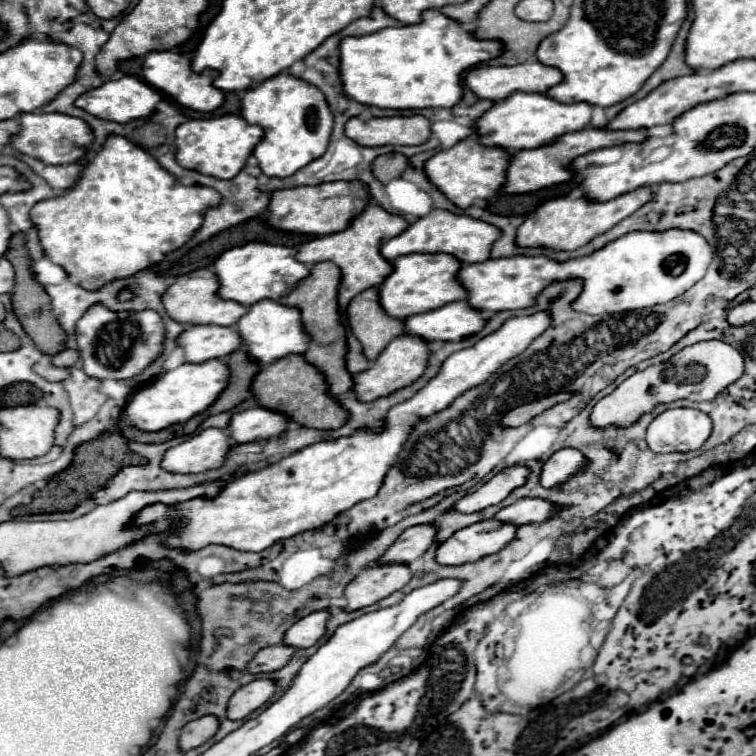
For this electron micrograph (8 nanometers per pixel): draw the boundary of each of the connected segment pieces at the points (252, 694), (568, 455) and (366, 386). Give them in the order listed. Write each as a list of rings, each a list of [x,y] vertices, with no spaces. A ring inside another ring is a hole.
[[[254,680],[234,692],[228,700],[226,716],[228,720],[246,720],[254,710],[264,706],[272,694],[276,692],[276,684],[272,680]]]
[[[562,448],[556,454],[548,458],[548,462],[542,466],[540,472],[540,484],[544,488],[552,488],[560,482],[566,482],[572,474],[582,470],[586,466],[586,458],[580,450],[574,448]]]
[[[398,336],[394,338],[380,354],[378,358],[370,364],[368,370],[364,372],[358,372],[354,374],[354,394],[356,394],[356,400],[358,402],[372,402],[376,398],[382,398],[382,396],[388,396],[408,384],[412,384],[416,378],[422,376],[422,372],[426,370],[426,364],[428,364],[428,356],[430,356],[430,350],[428,350],[428,344],[418,338],[418,336]]]

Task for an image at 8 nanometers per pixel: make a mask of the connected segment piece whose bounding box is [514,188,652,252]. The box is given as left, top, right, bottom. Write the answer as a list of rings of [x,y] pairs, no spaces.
[[[638,188],[634,192],[626,192],[608,202],[588,202],[586,198],[556,198],[542,206],[538,206],[516,230],[516,248],[550,248],[550,250],[576,250],[588,244],[594,236],[604,234],[620,220],[628,218],[632,212],[642,208],[652,200],[650,188]]]

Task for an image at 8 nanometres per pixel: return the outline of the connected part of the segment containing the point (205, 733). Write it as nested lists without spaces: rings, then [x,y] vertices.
[[[202,716],[198,720],[188,722],[180,732],[180,750],[188,752],[192,748],[202,746],[208,742],[218,730],[218,718],[216,716]]]

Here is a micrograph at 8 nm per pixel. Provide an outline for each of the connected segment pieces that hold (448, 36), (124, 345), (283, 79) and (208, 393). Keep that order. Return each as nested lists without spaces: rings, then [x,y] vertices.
[[[426,10],[420,24],[384,28],[366,36],[346,36],[340,44],[340,72],[342,72],[342,90],[352,100],[358,100],[366,106],[390,108],[390,110],[422,110],[422,108],[452,108],[462,98],[460,76],[464,70],[478,66],[486,60],[500,56],[502,44],[494,40],[478,40],[474,32],[466,32],[460,24],[440,10]]]
[[[94,304],[76,324],[76,342],[82,368],[88,376],[100,380],[124,380],[140,374],[160,356],[164,342],[164,322],[154,310],[114,312],[104,304]]]
[[[278,74],[250,88],[242,96],[242,118],[264,130],[262,140],[254,148],[254,158],[266,176],[288,178],[312,160],[320,158],[330,140],[334,116],[326,98],[312,84],[290,74]]]
[[[206,360],[202,364],[186,362],[138,388],[124,408],[124,418],[128,418],[134,428],[144,432],[156,432],[170,424],[188,422],[192,416],[204,412],[220,396],[226,384],[228,368],[222,360]]]

